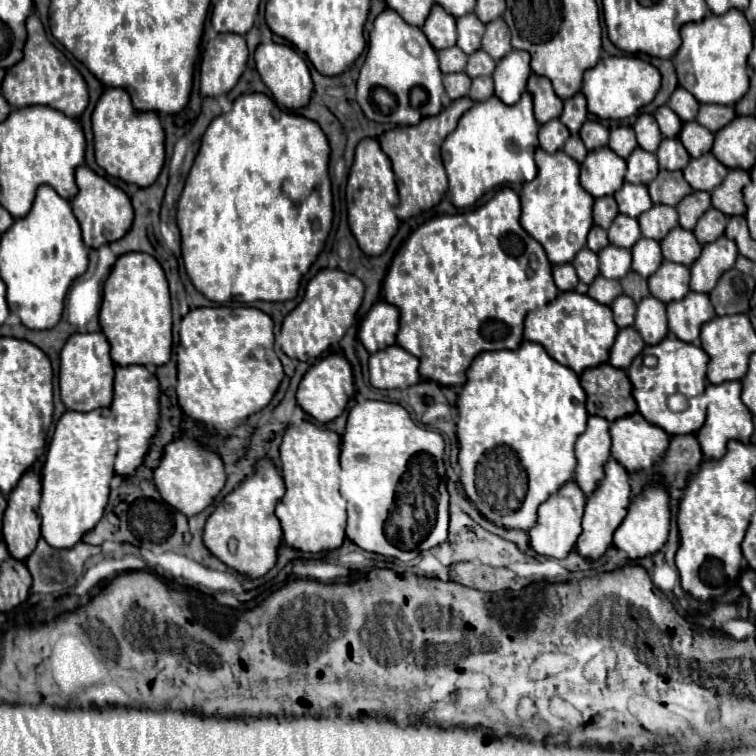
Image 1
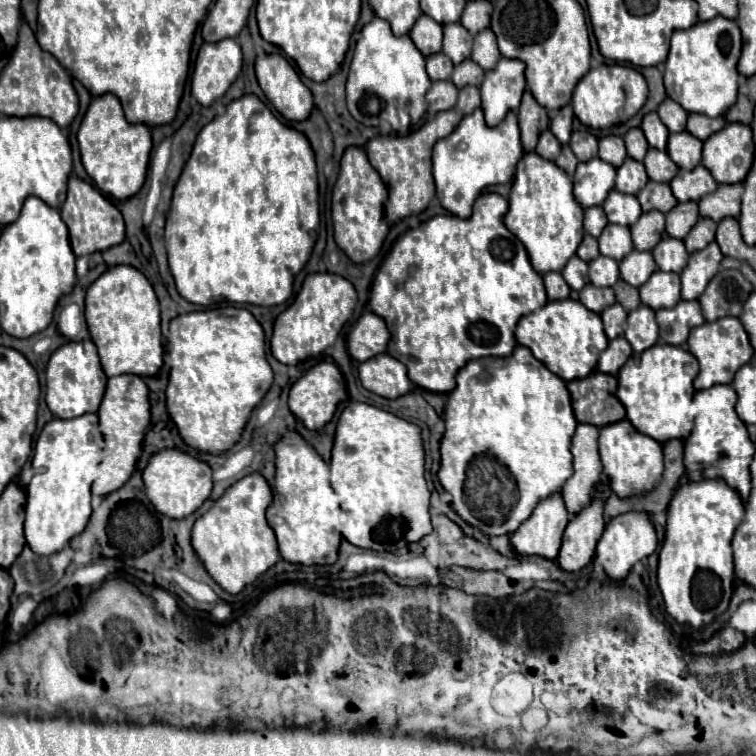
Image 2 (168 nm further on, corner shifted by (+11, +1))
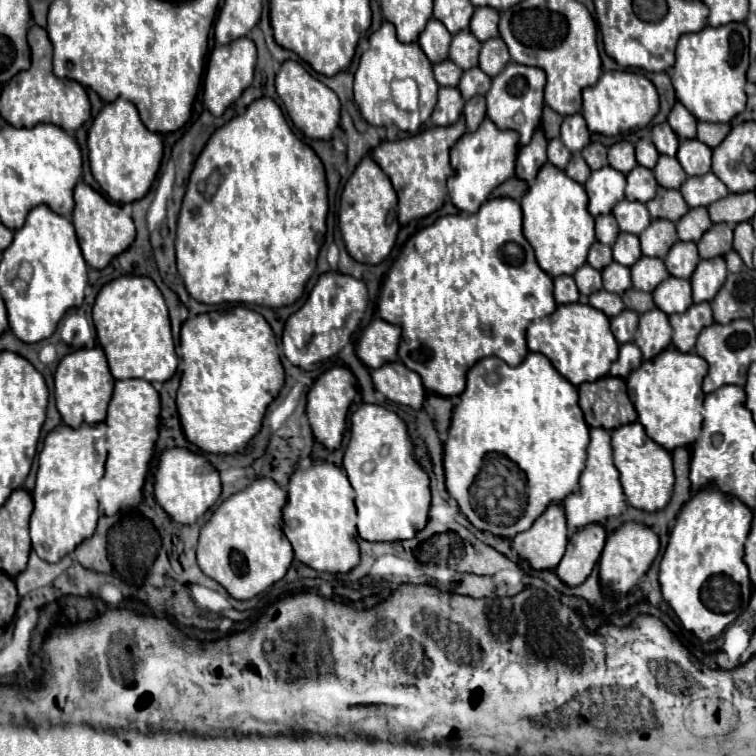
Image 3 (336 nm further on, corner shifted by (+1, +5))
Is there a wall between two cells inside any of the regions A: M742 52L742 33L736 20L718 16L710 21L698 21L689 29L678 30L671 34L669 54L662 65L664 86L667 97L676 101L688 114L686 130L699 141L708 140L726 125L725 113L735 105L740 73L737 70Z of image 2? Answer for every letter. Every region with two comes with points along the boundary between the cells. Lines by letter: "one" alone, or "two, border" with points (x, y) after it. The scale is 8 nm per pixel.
A: two, border (688, 114), (695, 112), (712, 117), (723, 116)

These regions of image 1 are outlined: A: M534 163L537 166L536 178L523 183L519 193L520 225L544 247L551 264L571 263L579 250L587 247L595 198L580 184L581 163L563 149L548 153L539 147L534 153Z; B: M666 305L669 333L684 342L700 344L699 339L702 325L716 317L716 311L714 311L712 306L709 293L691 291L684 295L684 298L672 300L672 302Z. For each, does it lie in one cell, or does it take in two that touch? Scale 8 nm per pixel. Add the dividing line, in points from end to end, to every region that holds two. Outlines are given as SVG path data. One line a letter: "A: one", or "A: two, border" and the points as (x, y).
A: one
B: one

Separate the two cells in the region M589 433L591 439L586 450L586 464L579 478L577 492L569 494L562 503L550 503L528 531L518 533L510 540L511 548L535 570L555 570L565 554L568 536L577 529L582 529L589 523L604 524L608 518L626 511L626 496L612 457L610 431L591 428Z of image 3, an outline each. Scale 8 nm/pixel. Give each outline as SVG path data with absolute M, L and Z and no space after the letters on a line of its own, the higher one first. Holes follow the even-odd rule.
M591 428L591 439L586 450L586 464L579 478L577 492L569 494L562 502L567 517L569 535L582 529L589 523L604 522L626 511L626 496L620 483L619 472L615 468L612 457L612 439L610 431L603 428Z
M550 503L528 531L510 540L511 548L533 569L555 570L568 544L569 528L562 503Z

